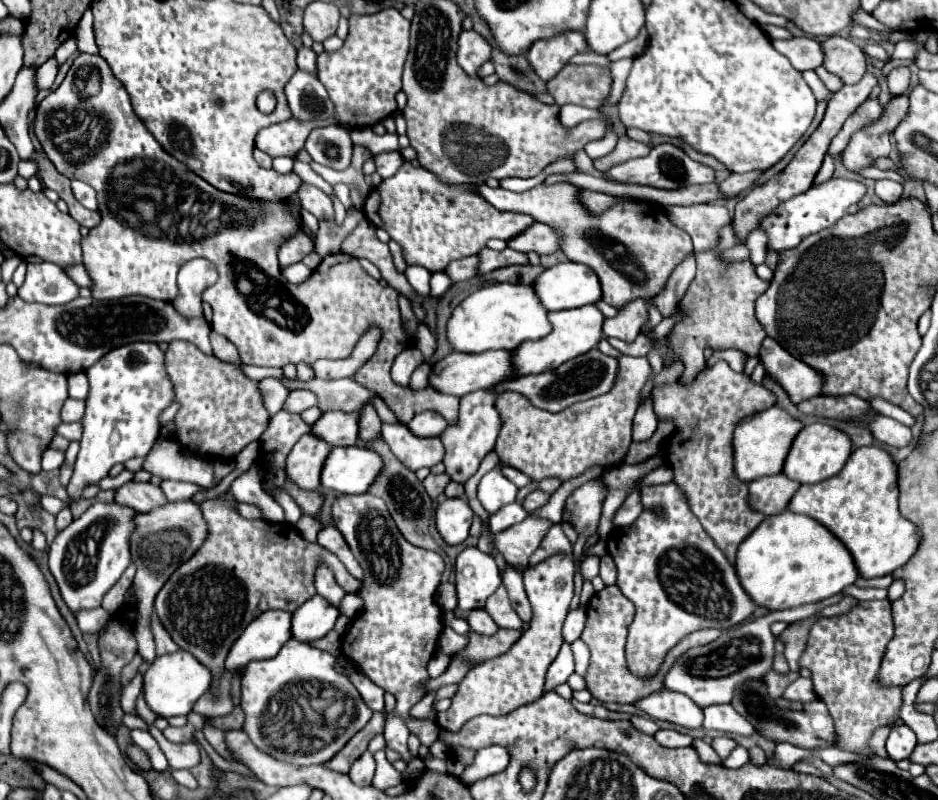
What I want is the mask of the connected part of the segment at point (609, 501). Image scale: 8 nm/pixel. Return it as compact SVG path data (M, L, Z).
M650 459L648 463L642 465L620 465L620 469L612 469L612 473L604 473L604 481L608 485L608 495L602 505L602 517L600 517L599 526L602 526L602 532L597 532L601 539L608 539L609 534L614 528L612 517L616 509L624 503L628 493L632 493L638 485L638 481L652 469L660 465L658 459Z

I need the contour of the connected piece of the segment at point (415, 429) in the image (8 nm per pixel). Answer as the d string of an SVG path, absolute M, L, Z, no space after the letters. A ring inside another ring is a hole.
M424 411L424 413L418 413L410 423L408 423L408 429L416 435L416 437L438 437L444 427L446 427L446 419L440 417L440 413L436 411Z

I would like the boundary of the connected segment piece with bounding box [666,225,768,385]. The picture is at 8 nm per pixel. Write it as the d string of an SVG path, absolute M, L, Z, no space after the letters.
M732 225L728 229L720 231L720 249L712 249L705 252L695 251L698 271L694 281L690 283L686 295L682 297L676 315L684 315L682 321L678 321L672 331L666 335L666 341L670 347L680 355L684 361L684 375L680 377L680 385L692 383L692 379L704 369L706 360L704 349L712 347L714 351L722 351L726 347L736 347L744 351L746 355L756 355L760 349L760 341L766 337L764 329L760 329L760 323L754 317L754 301L758 295L762 295L768 289L768 283L762 281L754 273L754 265L750 261L740 261L726 265L720 261L718 253L734 247L738 243Z

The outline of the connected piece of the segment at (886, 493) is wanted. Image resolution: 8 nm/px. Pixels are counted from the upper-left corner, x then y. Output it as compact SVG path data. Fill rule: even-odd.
M858 447L838 475L814 485L800 485L788 503L788 511L808 515L832 531L852 553L864 579L882 577L902 567L918 545L918 529L898 511L896 463L878 447Z

